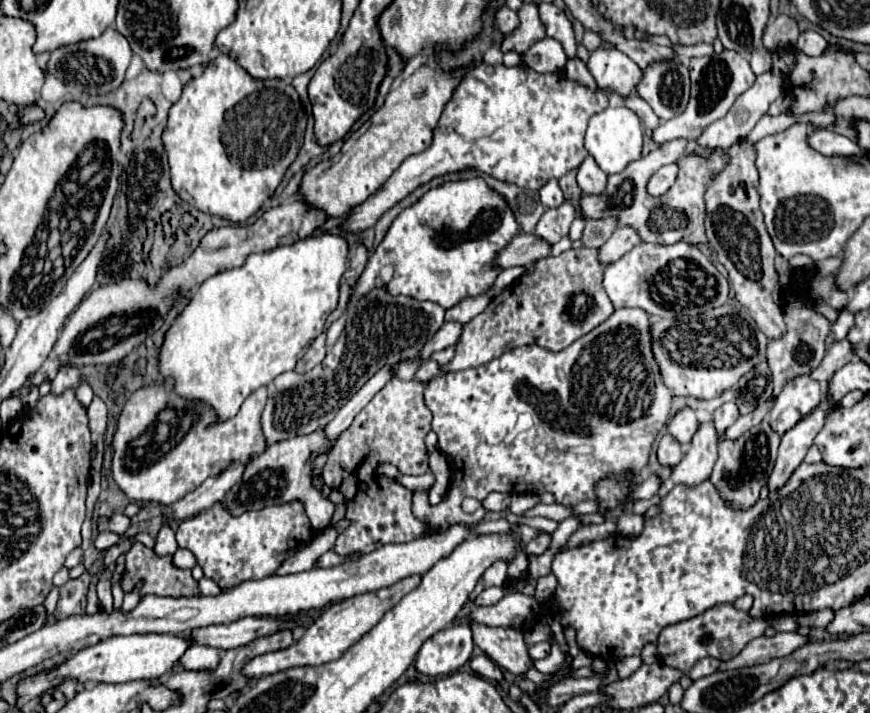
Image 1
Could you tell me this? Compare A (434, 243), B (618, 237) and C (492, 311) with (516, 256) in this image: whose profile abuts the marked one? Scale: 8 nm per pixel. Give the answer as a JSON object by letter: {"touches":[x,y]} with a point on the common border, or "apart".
{"A":{"touches":[504,248]},"B":"apart","C":{"touches":[538,258]}}

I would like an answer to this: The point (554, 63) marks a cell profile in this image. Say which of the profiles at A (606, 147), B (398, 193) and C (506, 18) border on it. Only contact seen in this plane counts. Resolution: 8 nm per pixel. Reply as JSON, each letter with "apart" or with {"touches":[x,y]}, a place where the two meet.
{"A":"apart","B":{"touches":[540,72]},"C":"apart"}

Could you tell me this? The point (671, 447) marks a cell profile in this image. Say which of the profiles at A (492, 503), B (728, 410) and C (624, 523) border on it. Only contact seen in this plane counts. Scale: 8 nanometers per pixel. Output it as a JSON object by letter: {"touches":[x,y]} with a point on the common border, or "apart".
{"A":"apart","B":"apart","C":"apart"}

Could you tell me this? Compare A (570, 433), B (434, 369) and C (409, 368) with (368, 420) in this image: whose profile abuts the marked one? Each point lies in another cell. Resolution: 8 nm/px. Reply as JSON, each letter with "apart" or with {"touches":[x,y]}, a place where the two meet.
{"A":{"touches":[427,406]},"B":{"touches":[420,381]},"C":{"touches":[402,379]}}

